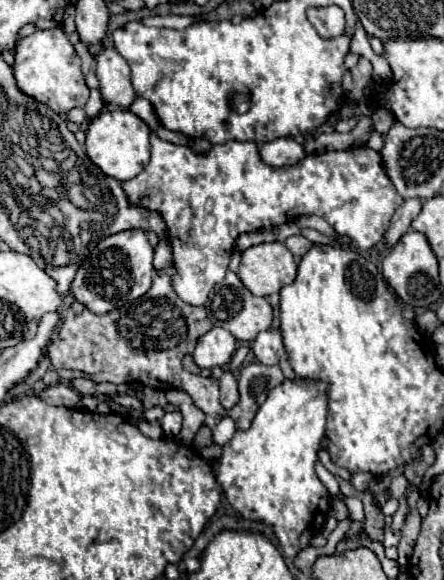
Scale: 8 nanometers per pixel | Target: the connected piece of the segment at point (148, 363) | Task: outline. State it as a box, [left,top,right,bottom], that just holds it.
[47,276,227,420]

